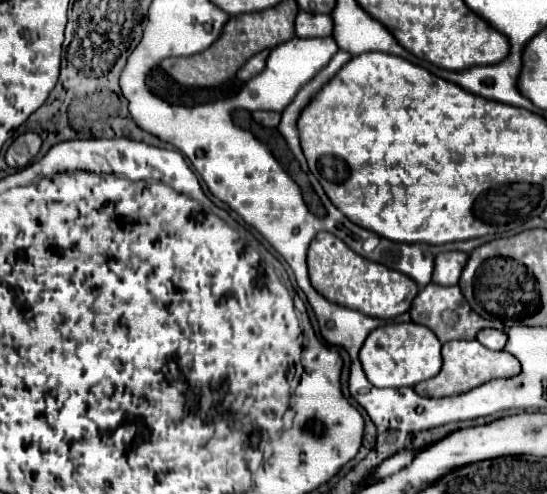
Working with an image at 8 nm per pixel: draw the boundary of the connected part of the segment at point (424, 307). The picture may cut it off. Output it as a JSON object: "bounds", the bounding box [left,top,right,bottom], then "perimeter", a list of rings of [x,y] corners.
{"bounds":[409,283,497,343],"perimeter":[[[429,283],[413,299],[409,315],[411,315],[413,323],[429,327],[439,337],[441,343],[455,341],[455,339],[459,339],[459,341],[461,339],[471,341],[471,339],[475,339],[475,335],[477,335],[479,329],[483,329],[483,327],[497,327],[489,319],[483,319],[483,317],[479,317],[477,313],[471,311],[471,307],[465,303],[465,299],[461,295],[461,289],[457,285],[453,285],[453,287],[441,287],[441,285]]]}

